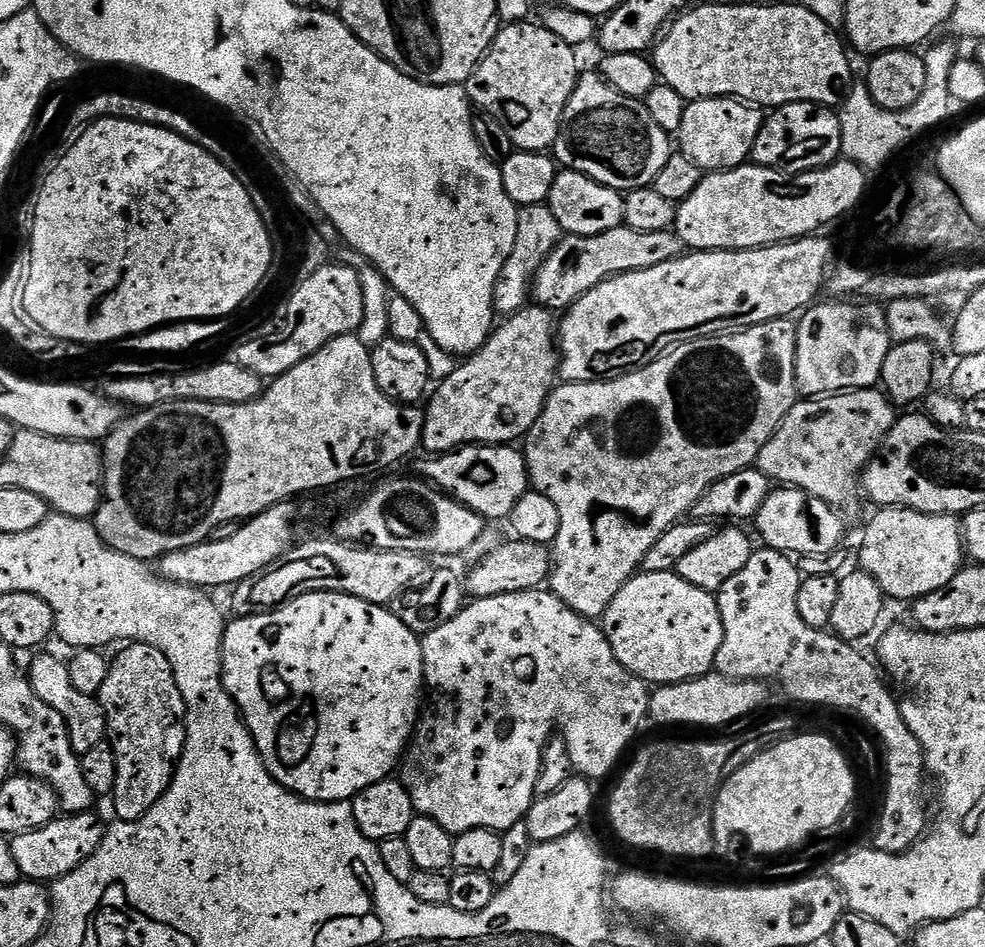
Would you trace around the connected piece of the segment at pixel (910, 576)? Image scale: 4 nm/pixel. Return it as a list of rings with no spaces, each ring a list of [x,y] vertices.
[[[880,508],[872,516],[872,521],[864,528],[864,537],[860,540],[860,564],[878,582],[885,597],[915,602],[934,590],[942,590],[950,578],[960,573],[965,563],[964,533],[962,524],[955,515],[922,514],[909,508]]]

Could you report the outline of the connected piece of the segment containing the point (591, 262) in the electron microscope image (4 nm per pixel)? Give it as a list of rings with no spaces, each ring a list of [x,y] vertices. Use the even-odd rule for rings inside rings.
[[[621,226],[593,236],[565,235],[534,273],[535,303],[552,310],[567,310],[574,301],[606,282],[611,276],[650,270],[650,266],[670,262],[675,256],[681,255],[685,248],[672,230],[651,232]]]

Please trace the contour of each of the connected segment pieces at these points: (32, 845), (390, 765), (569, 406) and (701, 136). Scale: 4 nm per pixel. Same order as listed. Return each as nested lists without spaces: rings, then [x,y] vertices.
[[[89,810],[64,814],[38,830],[19,832],[11,837],[12,853],[18,861],[21,877],[28,882],[55,882],[78,870],[86,858],[96,853],[106,831],[106,824],[94,813]]]
[[[311,592],[294,597],[273,612],[263,612],[257,616],[241,616],[233,619],[225,627],[222,642],[222,670],[224,685],[232,696],[232,701],[240,709],[244,725],[252,733],[252,741],[260,751],[260,757],[269,774],[283,788],[293,792],[302,800],[318,800],[322,804],[351,801],[366,786],[389,779],[397,771],[402,757],[416,731],[422,715],[422,697],[425,695],[424,663],[422,662],[422,640],[392,613],[391,607],[371,604],[362,598],[347,596],[341,592]]]
[[[781,318],[765,324],[755,324],[752,328],[733,330],[718,336],[704,336],[700,340],[690,340],[686,344],[678,344],[675,348],[658,357],[653,364],[643,365],[637,372],[629,376],[619,376],[616,380],[599,380],[589,384],[557,383],[544,403],[538,422],[529,430],[522,444],[524,461],[528,463],[528,479],[531,487],[538,492],[545,492],[558,506],[560,529],[554,545],[554,563],[550,577],[550,590],[570,610],[589,618],[603,617],[604,611],[614,602],[614,594],[626,586],[626,582],[637,575],[643,565],[646,554],[650,554],[650,546],[666,534],[668,528],[681,523],[691,513],[694,502],[702,498],[704,491],[714,482],[726,478],[726,474],[734,474],[743,468],[751,468],[760,456],[762,446],[770,442],[770,438],[778,430],[780,423],[790,414],[796,405],[796,324],[791,319]]]
[[[716,96],[712,100],[693,100],[688,104],[686,114],[682,114],[682,126],[678,133],[679,151],[686,154],[686,158],[694,161],[705,173],[727,172],[730,168],[739,168],[752,155],[754,138],[758,138],[758,130],[762,130],[766,116],[759,107],[735,98]]]

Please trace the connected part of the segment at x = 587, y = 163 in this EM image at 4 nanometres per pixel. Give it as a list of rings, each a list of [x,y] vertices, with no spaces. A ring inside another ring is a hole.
[[[592,70],[592,72],[587,72],[588,71],[585,71],[583,75],[577,79],[574,94],[570,94],[570,102],[564,111],[564,117],[560,123],[560,133],[558,134],[558,138],[556,139],[554,145],[555,159],[559,161],[559,163],[563,165],[567,171],[577,172],[578,174],[586,174],[586,178],[594,178],[594,182],[598,182],[602,186],[610,186],[615,192],[621,194],[632,192],[635,188],[649,187],[653,178],[658,174],[658,170],[662,170],[662,166],[666,166],[666,162],[670,159],[670,157],[672,157],[674,144],[673,141],[672,144],[668,141],[671,140],[669,133],[664,132],[662,130],[662,126],[658,126],[658,122],[654,122],[654,118],[650,118],[650,114],[644,108],[641,101],[632,100],[626,94],[618,94],[618,90],[611,88],[611,86],[604,81],[604,78],[600,75],[599,71]]]

